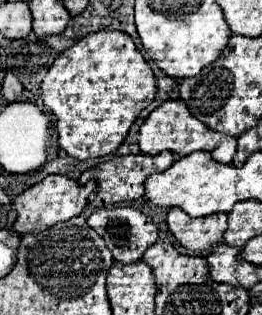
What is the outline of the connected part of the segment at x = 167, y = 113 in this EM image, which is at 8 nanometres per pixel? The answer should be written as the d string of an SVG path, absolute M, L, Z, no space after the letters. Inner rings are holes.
M165 101L141 125L139 147L147 155L159 155L161 151L171 151L171 153L183 157L193 151L205 151L219 163L231 163L235 149L237 149L237 139L229 137L225 133L215 133L215 131L207 129L201 121L195 121L195 117L191 117L191 113L183 105L183 101Z

